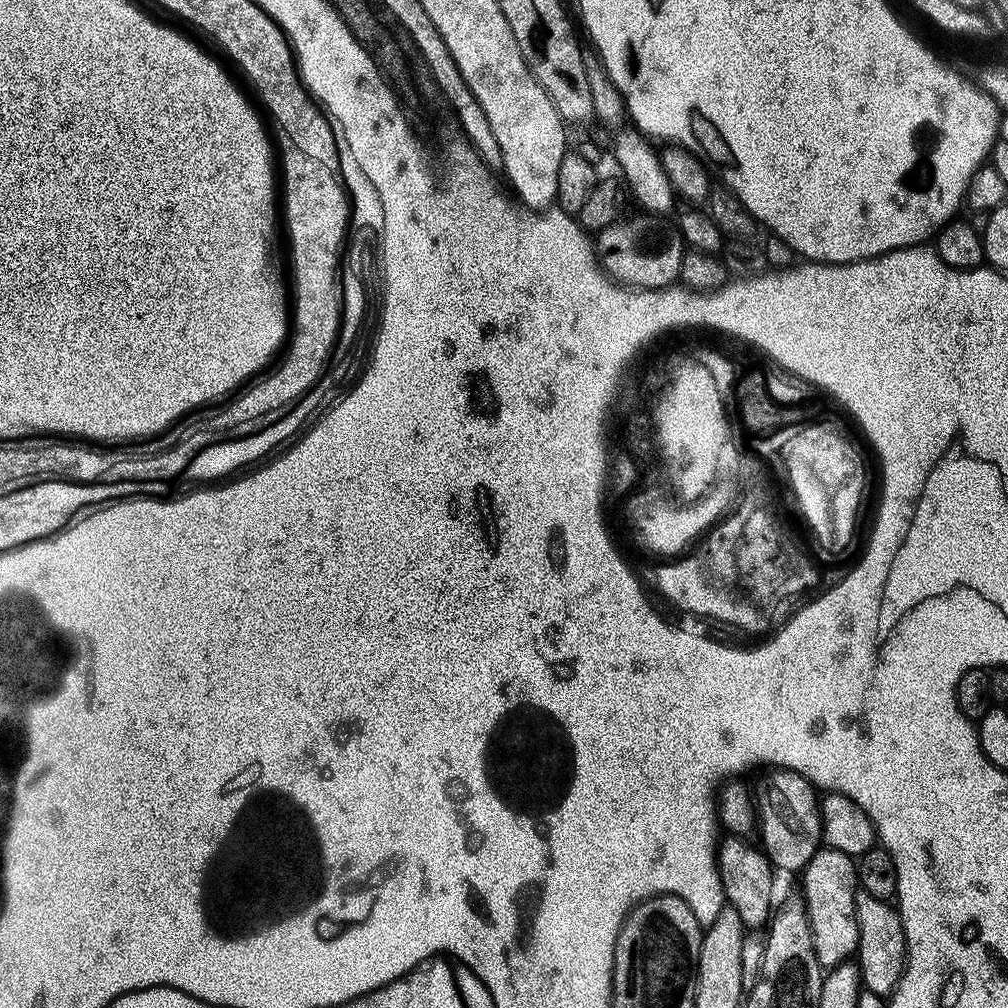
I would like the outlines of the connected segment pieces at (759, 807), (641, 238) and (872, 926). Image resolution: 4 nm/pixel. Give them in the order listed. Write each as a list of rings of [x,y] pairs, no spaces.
[[[777,768],[769,773],[761,782],[760,789],[754,792],[760,836],[758,844],[773,869],[800,874],[822,847],[821,797],[816,785],[794,770]]]
[[[656,214],[629,215],[603,229],[598,234],[594,247],[598,253],[600,267],[616,281],[630,288],[666,288],[680,279],[680,263],[686,251],[686,243],[675,223],[667,224],[667,219]]]
[[[857,891],[856,917],[860,937],[854,960],[860,970],[863,991],[885,998],[891,997],[904,973],[904,964],[908,961],[906,934],[902,930],[899,911],[887,900],[870,898],[870,894]]]

